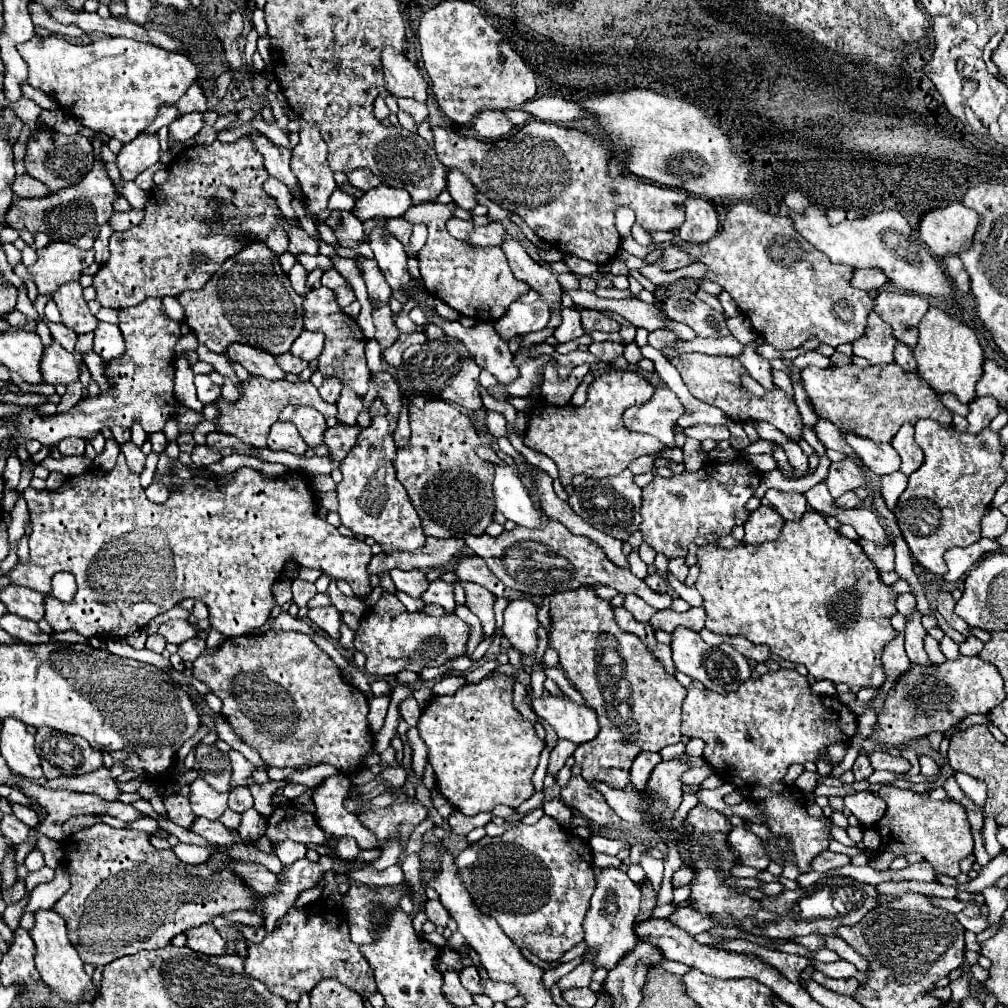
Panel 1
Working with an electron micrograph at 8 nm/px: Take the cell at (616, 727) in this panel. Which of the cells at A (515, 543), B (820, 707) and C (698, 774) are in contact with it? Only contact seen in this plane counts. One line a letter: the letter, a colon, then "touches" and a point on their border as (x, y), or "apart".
A: touches (571, 588)
B: touches (681, 711)
C: apart

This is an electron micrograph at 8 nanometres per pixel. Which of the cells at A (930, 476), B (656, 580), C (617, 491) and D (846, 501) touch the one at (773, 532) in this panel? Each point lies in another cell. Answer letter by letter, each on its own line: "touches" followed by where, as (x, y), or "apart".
A: apart
B: apart
C: apart
D: apart

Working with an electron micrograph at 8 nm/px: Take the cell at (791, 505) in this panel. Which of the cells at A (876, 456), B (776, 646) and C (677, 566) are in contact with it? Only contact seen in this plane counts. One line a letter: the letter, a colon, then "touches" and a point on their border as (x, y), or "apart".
A: apart
B: touches (799, 518)
C: apart

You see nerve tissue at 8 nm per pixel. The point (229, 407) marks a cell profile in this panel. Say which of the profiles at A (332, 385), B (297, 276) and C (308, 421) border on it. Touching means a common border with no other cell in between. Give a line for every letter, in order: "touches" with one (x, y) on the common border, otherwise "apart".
A: touches (324, 398)
B: apart
C: touches (312, 408)

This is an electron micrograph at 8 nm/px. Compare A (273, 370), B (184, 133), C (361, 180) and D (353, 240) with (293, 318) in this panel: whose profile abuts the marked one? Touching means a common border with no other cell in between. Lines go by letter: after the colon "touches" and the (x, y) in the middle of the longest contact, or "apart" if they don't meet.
A: touches (251, 346)
B: apart
C: apart
D: apart

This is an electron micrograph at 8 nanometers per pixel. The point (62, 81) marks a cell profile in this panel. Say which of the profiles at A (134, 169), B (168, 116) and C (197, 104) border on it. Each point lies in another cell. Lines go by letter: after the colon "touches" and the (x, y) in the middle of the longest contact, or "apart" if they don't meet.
A: touches (133, 138)
B: touches (156, 112)
C: touches (186, 89)

